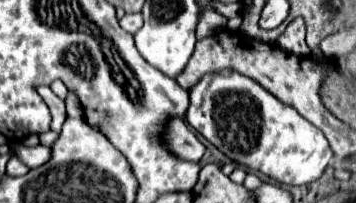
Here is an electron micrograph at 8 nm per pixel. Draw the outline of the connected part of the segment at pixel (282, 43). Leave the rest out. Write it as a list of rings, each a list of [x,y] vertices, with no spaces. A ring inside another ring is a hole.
[[[296,17],[288,23],[286,31],[278,37],[278,47],[288,53],[294,53],[298,57],[306,57],[310,53],[310,49],[306,45],[304,37],[306,37],[306,25],[300,17]]]

